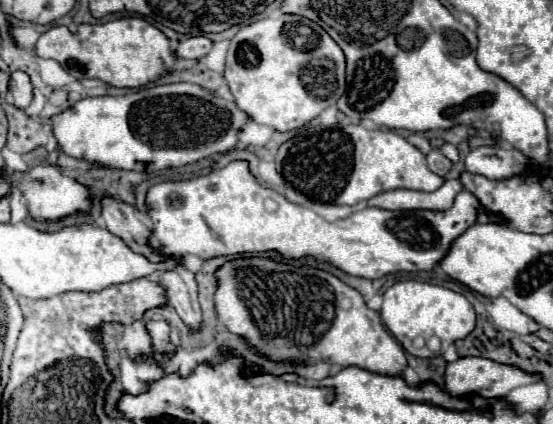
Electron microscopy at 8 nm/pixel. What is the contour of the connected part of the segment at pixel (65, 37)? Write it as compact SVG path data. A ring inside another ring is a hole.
M138 16L118 18L104 24L80 24L76 34L66 26L52 26L38 38L34 52L40 58L60 62L60 66L68 68L76 80L100 78L118 88L138 88L154 82L162 74L170 72L176 62L176 56L172 56L168 48L168 38Z

